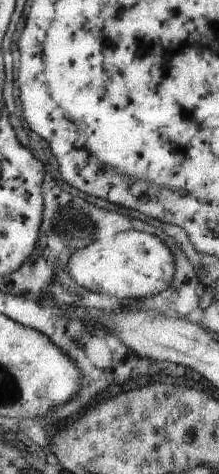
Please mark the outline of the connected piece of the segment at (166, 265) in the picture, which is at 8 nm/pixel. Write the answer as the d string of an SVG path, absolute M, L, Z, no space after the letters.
M137 231L93 240L67 260L68 274L84 290L116 298L148 298L163 291L172 280L174 259L161 239Z

